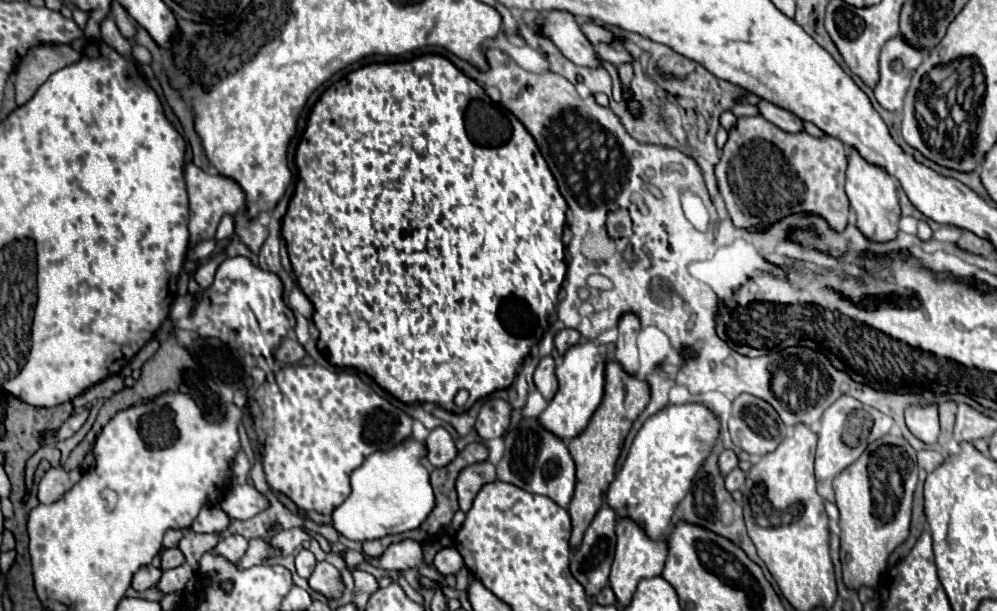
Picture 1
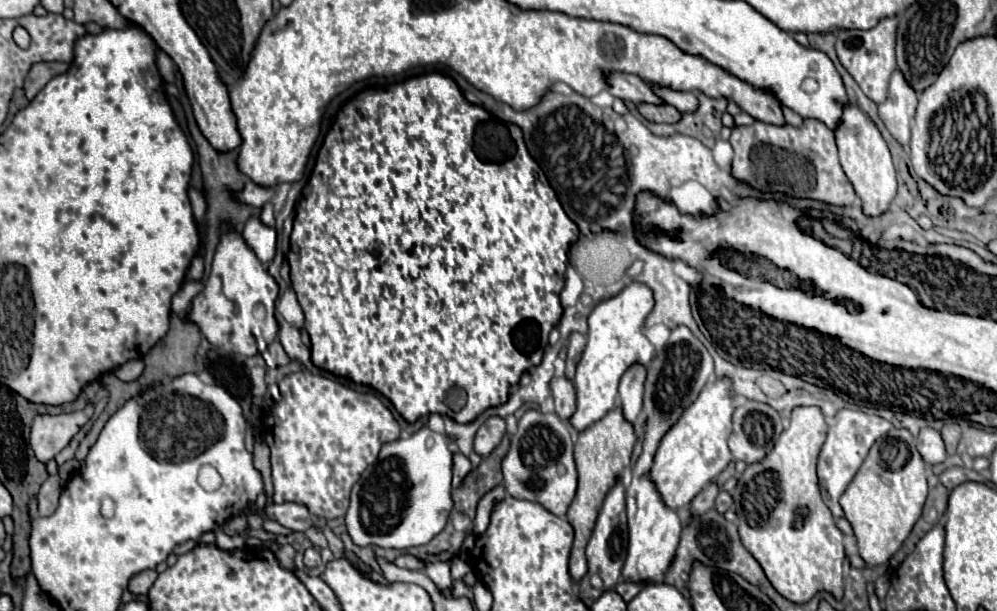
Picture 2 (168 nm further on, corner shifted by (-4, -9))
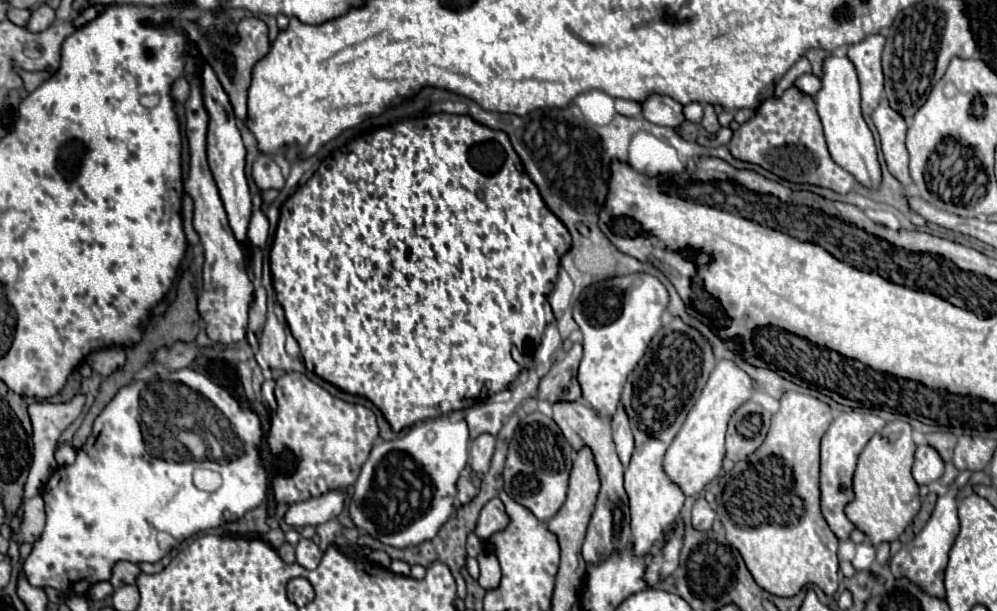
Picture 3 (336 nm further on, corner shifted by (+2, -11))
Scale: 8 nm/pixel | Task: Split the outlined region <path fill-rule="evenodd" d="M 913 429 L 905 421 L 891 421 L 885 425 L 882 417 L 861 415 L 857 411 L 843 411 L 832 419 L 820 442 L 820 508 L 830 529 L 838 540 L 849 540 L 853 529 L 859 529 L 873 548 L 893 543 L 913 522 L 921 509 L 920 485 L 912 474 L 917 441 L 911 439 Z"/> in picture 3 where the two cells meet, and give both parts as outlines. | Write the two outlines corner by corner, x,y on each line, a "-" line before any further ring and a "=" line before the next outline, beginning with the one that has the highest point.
843,411
832,419
820,442
820,508
830,529
838,540
849,540
849,534
856,529
847,519
844,507
854,499
852,479
859,455
871,437
885,427
885,420
875,415
861,415
857,411
=
891,421
871,437
859,455
852,479
854,499
845,505
844,512
855,528
865,534
873,548
879,547
882,543
893,543
896,539
898,540
921,509
920,485
915,482
912,474
917,441
911,439
911,434
914,435
914,432
909,423

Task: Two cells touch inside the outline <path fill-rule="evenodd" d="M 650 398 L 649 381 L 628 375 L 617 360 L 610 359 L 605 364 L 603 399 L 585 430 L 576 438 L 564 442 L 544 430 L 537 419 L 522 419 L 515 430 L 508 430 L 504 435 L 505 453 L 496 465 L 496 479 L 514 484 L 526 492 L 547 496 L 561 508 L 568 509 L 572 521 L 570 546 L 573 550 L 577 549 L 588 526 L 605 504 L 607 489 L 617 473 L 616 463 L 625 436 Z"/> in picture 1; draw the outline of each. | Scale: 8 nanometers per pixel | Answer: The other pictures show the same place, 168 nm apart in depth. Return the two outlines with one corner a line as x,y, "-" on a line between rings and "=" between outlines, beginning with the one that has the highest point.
610,359
606,362
604,394
599,407
589,419
585,430
576,438
565,441
576,465
575,493
568,507
572,521
570,546
573,550
581,545
585,531
605,504
607,489
617,473
616,463
621,454
625,436
649,404
650,398
649,381
640,380
636,375
628,375
622,371
622,366
617,360
=
535,418
522,419
515,430
504,435
505,453
496,465
496,479
526,492
547,496
568,509
575,493
576,465
564,441
544,430

